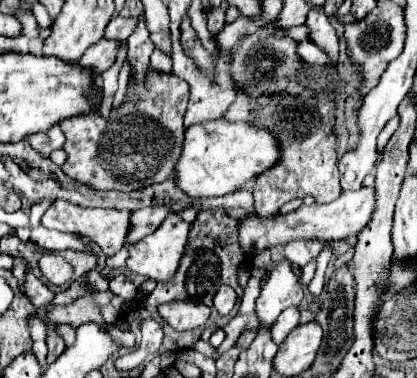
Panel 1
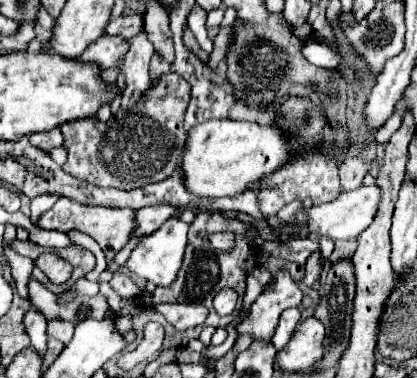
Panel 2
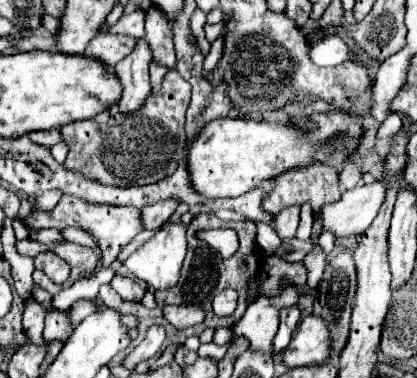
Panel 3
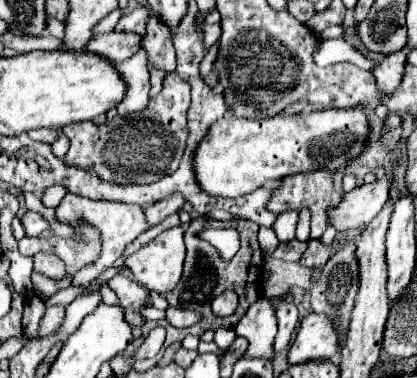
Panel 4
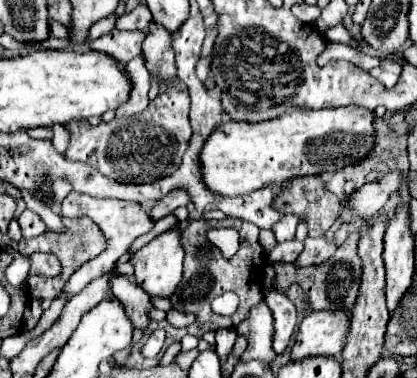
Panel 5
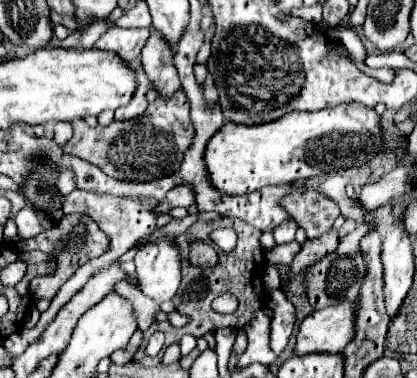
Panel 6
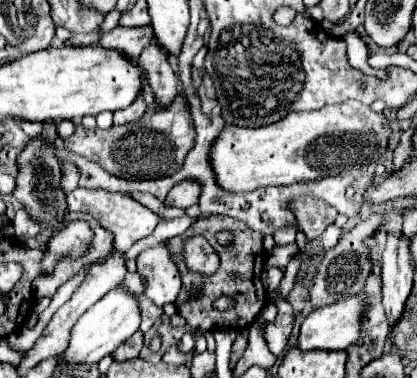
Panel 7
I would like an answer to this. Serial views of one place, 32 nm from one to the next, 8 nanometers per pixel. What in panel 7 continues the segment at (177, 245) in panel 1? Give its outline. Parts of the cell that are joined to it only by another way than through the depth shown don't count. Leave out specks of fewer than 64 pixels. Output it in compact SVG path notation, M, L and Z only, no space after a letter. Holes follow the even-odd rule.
M158 244L154 248L144 250L138 258L138 272L146 276L146 296L156 304L164 306L178 298L182 290L180 274L176 264L172 262L166 244Z

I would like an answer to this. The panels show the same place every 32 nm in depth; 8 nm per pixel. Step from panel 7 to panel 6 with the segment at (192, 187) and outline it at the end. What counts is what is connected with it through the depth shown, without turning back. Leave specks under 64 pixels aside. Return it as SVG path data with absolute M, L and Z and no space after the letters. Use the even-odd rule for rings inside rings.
M180 184L180 186L176 186L176 188L172 188L168 192L168 196L160 202L160 206L154 212L162 214L162 212L168 212L170 208L176 208L176 206L188 208L192 204L196 204L196 192L194 192L194 188L190 184Z

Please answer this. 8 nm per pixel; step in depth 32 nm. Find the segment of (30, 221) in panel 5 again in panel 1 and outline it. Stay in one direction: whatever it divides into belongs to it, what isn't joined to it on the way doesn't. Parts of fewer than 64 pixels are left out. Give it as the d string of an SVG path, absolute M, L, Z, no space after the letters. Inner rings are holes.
M56 200L46 210L46 214L42 216L42 226L44 228L52 228L52 230L60 230L60 232L84 234L84 236L92 238L104 250L104 254L110 258L126 244L126 236L128 236L128 230L130 230L130 216L132 216L132 212L128 212L128 210L82 208L78 204L68 202L68 200Z

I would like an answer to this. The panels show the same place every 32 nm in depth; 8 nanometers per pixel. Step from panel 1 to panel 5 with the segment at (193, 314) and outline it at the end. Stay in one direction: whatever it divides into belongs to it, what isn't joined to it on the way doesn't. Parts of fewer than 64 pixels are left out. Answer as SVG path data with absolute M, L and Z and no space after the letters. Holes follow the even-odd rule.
M170 310L168 314L166 314L166 318L168 318L168 322L172 324L172 326L176 326L176 328L182 328L182 326L188 326L188 324L192 324L192 316L188 316L188 314L182 314L182 312L178 312L178 310Z

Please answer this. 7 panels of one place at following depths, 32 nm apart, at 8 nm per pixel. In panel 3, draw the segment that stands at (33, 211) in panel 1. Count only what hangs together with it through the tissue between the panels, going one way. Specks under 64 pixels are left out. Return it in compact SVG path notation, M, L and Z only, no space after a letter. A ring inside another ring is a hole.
M52 189L45 191L35 201L33 211L42 212L52 210L60 201L63 193L60 190Z

